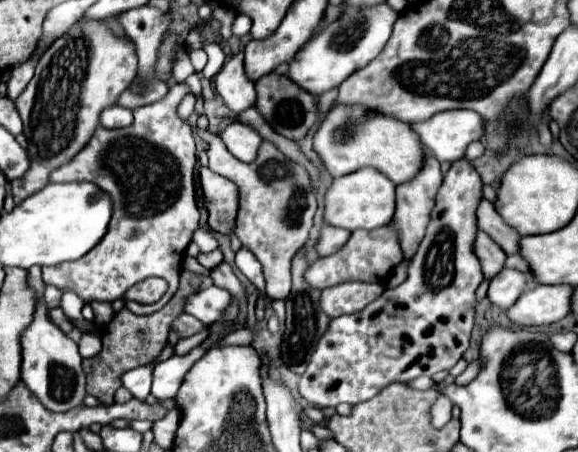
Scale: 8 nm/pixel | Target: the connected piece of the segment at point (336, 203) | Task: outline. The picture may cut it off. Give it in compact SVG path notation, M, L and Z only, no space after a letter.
M364 167L344 177L338 177L326 193L324 219L328 225L342 227L348 231L384 227L392 221L394 215L394 189L396 185L384 173L372 167Z

